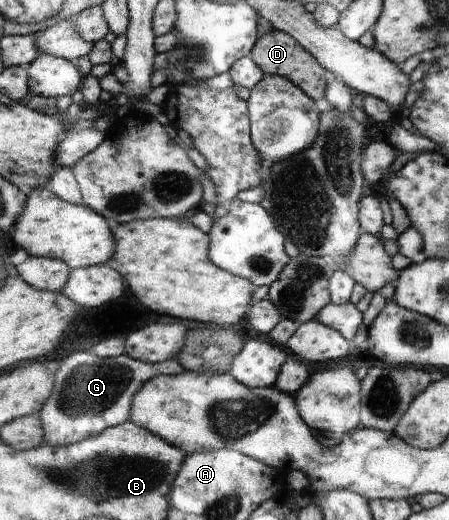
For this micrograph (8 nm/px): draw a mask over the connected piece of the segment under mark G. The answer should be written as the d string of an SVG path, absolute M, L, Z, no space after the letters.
M77 352L71 358L63 359L55 374L56 386L52 398L39 414L46 431L46 442L55 447L77 445L105 433L110 427L132 421L135 398L153 378L185 372L177 358L152 364L127 354L102 358L93 352Z

